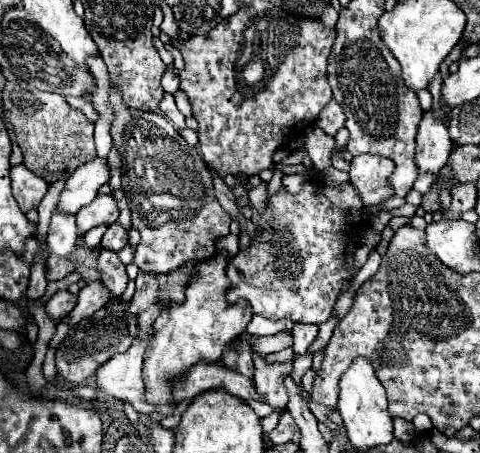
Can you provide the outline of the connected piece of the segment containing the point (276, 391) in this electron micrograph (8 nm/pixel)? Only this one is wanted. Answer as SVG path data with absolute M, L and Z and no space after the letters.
M254 352L256 388L260 394L264 394L266 402L274 410L282 410L288 404L288 392L284 386L284 378L292 372L292 364L294 364L294 358L286 362L266 362L266 356Z

